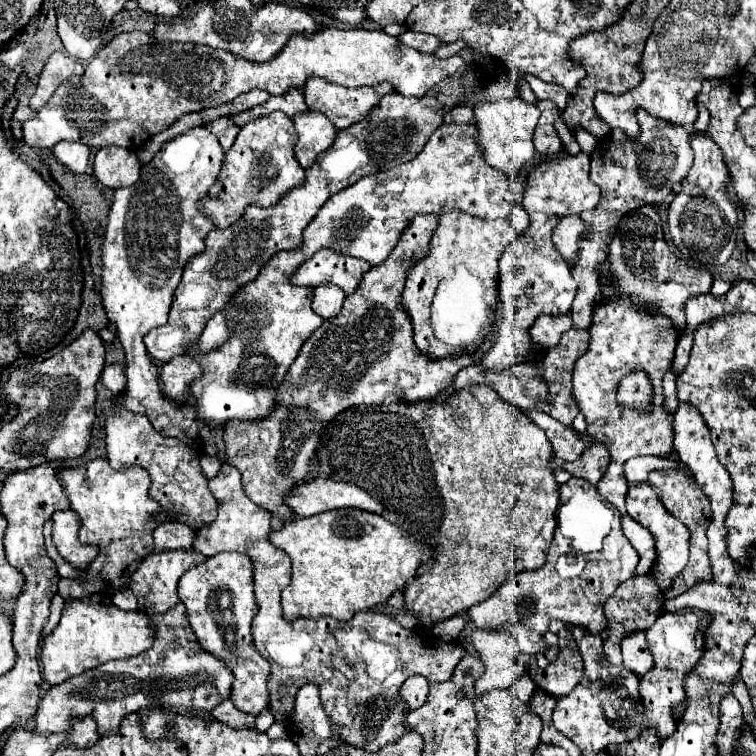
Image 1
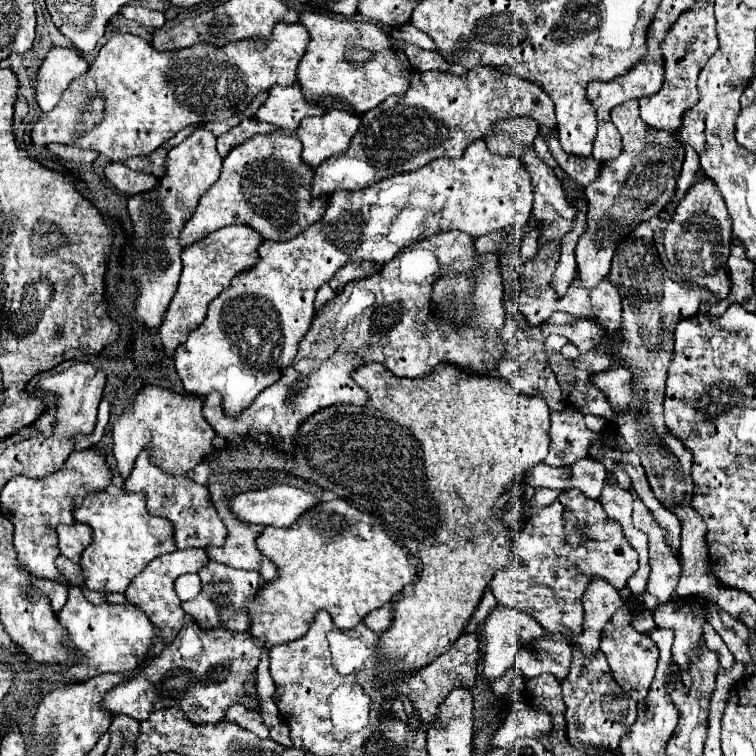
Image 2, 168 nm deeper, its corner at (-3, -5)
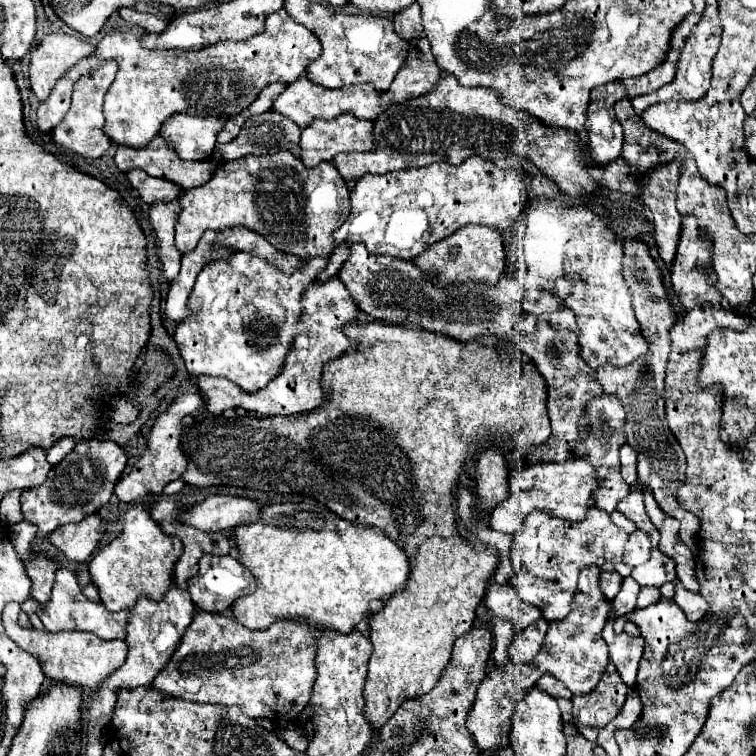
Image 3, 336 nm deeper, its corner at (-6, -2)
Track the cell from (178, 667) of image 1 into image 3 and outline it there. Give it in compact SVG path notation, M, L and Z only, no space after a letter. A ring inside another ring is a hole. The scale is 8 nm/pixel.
M196 611L180 647L152 681L164 697L212 705L238 705L248 717L294 721L306 707L316 679L314 655L318 627L276 621L268 629L250 631L230 615Z

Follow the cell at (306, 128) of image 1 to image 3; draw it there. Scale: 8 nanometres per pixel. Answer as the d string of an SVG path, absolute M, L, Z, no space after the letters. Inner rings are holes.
M344 113L332 121L316 119L304 131L300 139L300 161L306 167L316 167L320 161L330 161L336 153L350 153L350 151L370 151L372 149L372 121L356 119L350 113Z

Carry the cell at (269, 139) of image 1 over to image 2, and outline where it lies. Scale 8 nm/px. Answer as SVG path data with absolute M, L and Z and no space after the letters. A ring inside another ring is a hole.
M279 130L269 136L255 136L225 156L219 180L199 198L195 214L179 232L179 244L183 248L191 246L231 224L249 226L265 236L265 240L293 240L325 214L325 206L321 206L321 212L309 214L313 202L311 180L313 170L303 164L301 142L291 132Z

